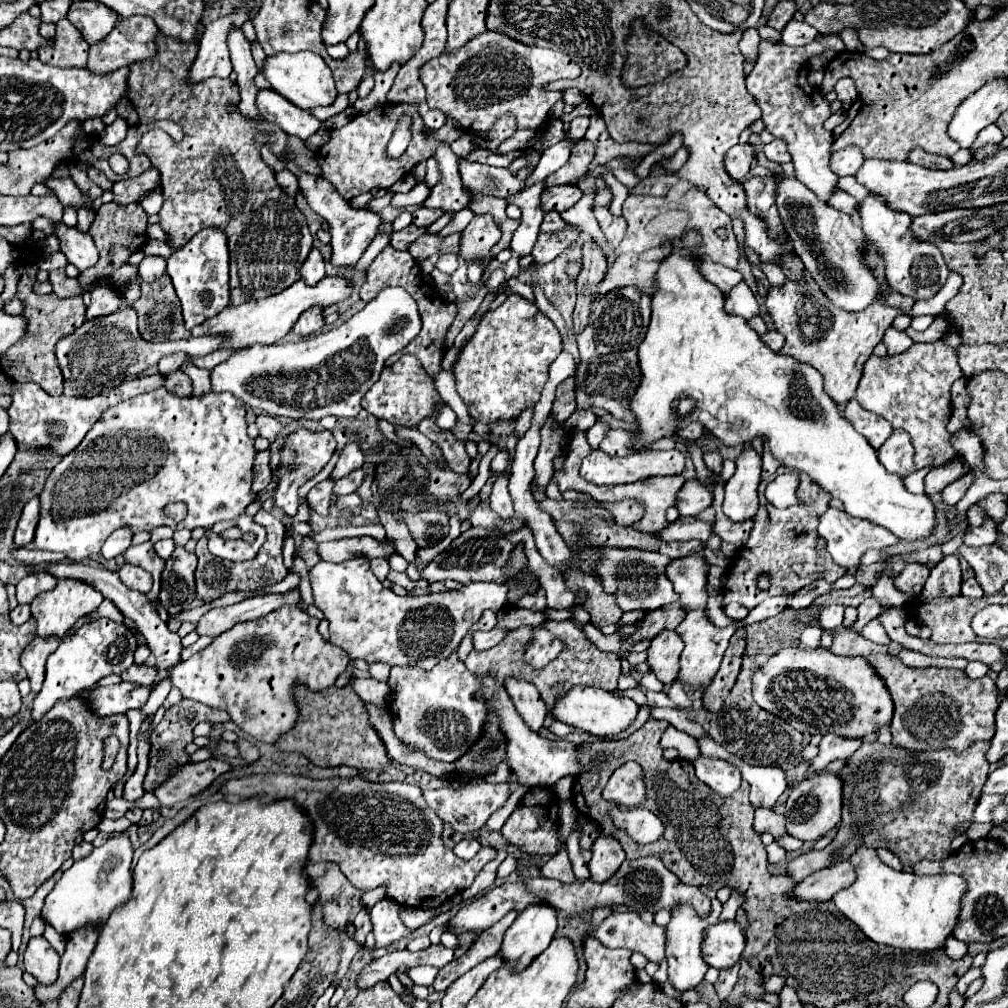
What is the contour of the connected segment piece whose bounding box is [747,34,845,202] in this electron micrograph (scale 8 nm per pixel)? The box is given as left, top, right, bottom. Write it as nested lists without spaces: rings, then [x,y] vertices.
[[[837,34],[819,36],[813,44],[803,48],[789,48],[785,44],[771,44],[763,40],[759,48],[759,60],[753,72],[747,76],[747,90],[759,104],[767,130],[789,144],[797,180],[811,188],[823,202],[829,200],[831,190],[837,186],[837,174],[829,170],[829,148],[833,144],[833,134],[823,127],[832,113],[830,103],[824,100],[821,91],[813,90],[807,82],[807,58],[813,54],[823,54],[827,48],[843,52],[845,44]]]

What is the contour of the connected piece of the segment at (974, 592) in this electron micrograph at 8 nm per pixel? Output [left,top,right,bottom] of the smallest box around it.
[961,576,983,598]

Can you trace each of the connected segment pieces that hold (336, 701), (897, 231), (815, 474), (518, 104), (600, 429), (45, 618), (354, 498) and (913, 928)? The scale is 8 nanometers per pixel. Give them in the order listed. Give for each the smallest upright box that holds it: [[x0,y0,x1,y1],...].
[[273,678,389,770],[857,194,949,300],[631,230,935,540],[421,30,581,134],[587,422,611,448],[31,578,103,636],[337,494,363,516],[833,846,965,952]]

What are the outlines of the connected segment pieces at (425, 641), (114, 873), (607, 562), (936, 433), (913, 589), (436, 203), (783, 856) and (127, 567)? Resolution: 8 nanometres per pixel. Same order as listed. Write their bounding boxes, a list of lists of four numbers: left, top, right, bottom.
[[309,558,541,670],[41,834,133,936],[579,548,677,612],[857,342,963,468],[895,562,931,596],[423,142,469,212],[766,840,789,864],[119,564,153,594]]

